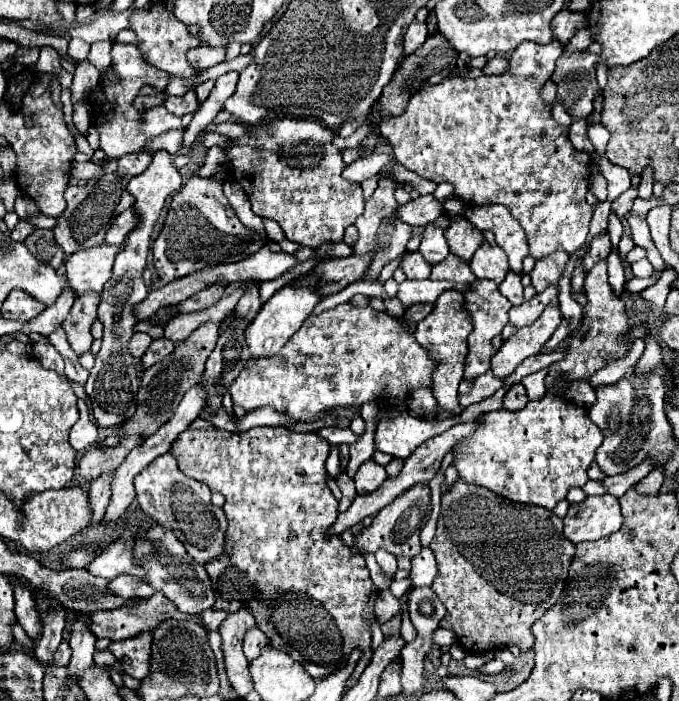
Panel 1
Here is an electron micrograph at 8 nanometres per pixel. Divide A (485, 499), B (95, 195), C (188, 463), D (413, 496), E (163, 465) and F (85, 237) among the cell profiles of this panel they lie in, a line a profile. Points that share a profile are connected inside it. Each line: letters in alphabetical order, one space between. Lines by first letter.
A
B F
C
D
E

